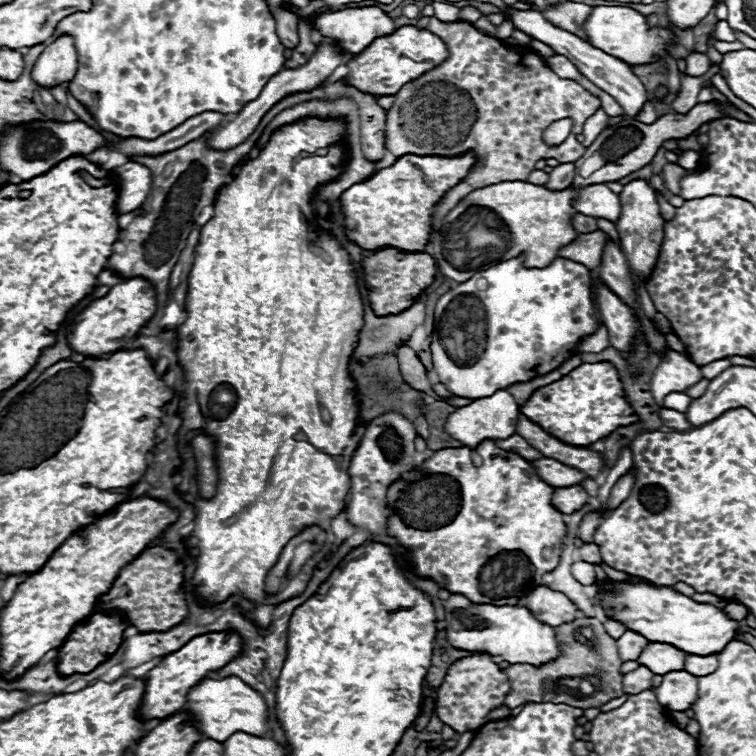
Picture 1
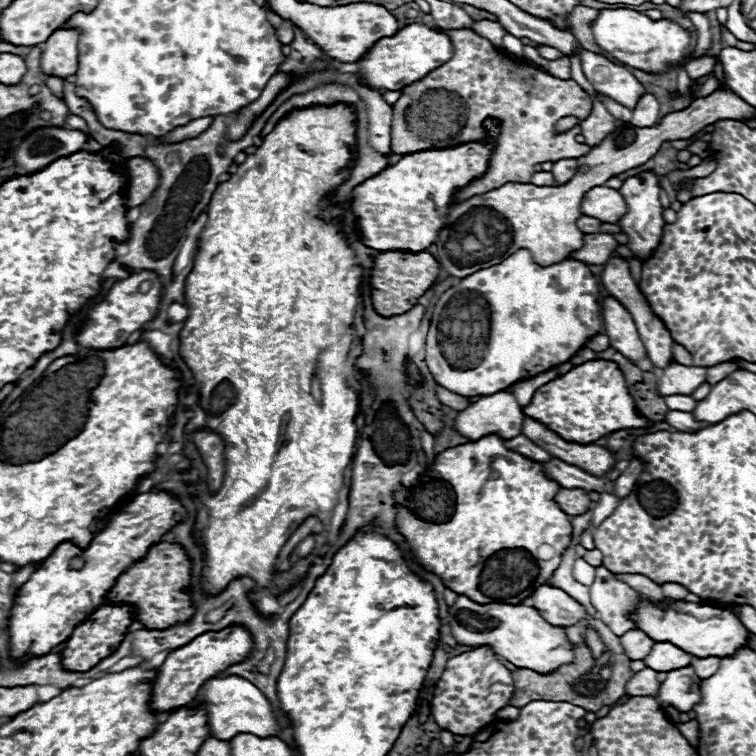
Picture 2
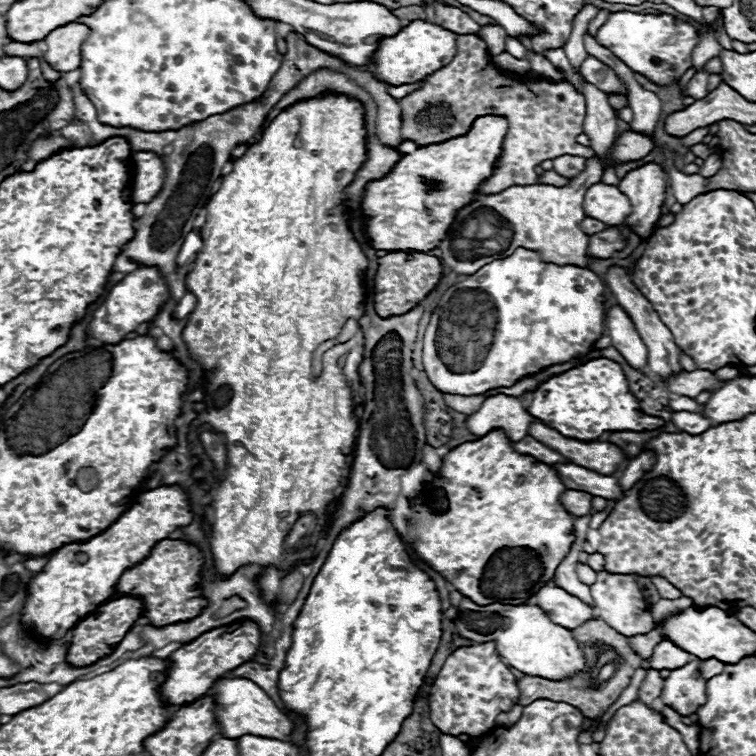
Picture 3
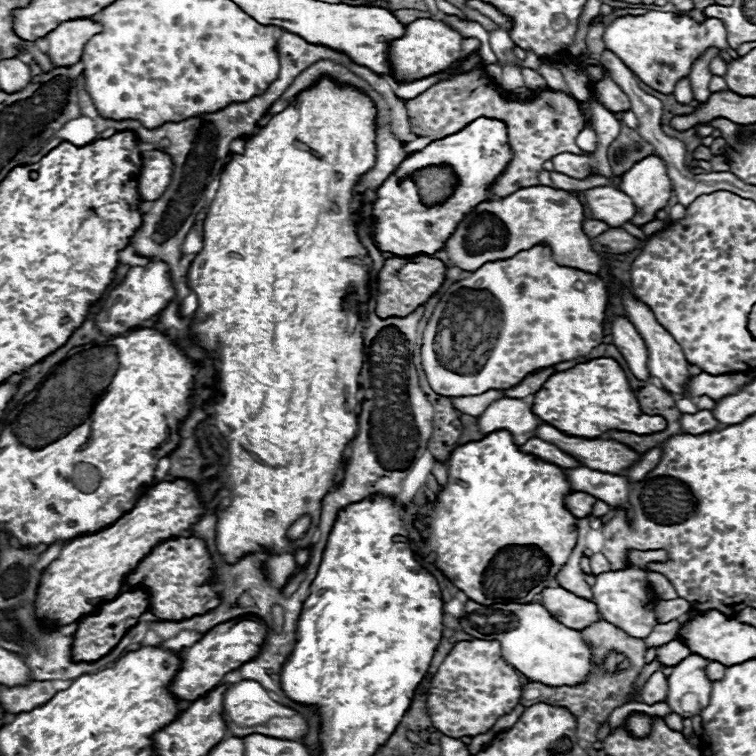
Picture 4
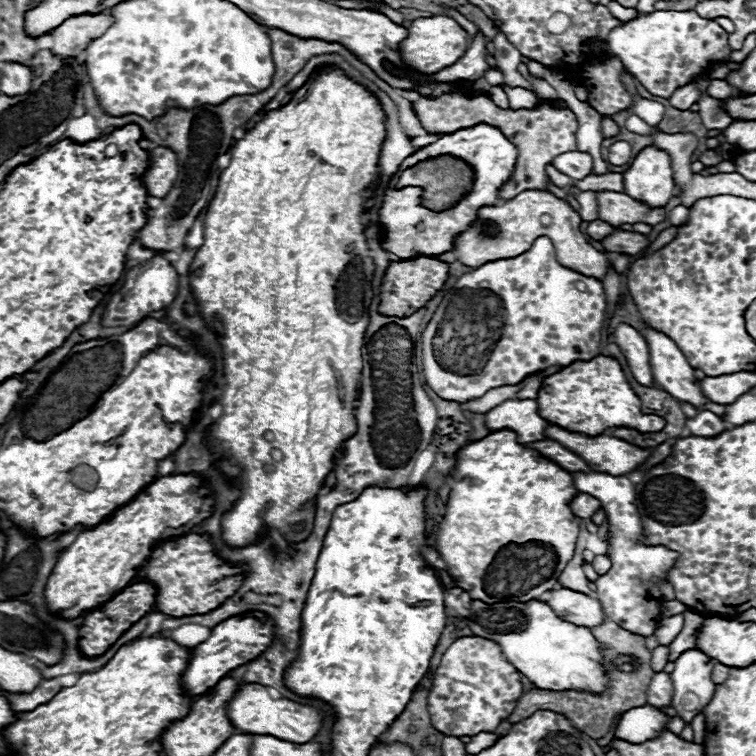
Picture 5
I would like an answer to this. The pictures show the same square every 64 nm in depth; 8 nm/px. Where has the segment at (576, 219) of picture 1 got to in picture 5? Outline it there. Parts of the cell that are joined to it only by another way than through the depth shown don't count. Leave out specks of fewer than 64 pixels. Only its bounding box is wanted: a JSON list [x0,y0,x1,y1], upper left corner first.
[586,220,614,240]

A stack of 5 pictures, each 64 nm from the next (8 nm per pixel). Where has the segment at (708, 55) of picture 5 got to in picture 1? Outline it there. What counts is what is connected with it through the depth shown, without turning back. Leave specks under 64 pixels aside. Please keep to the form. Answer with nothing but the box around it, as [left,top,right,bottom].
[584,6,670,64]

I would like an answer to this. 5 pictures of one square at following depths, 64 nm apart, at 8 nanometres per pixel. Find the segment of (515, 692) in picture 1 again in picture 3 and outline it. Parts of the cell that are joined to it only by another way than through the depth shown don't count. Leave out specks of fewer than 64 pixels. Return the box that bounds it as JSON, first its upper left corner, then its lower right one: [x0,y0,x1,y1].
[518,620,642,720]

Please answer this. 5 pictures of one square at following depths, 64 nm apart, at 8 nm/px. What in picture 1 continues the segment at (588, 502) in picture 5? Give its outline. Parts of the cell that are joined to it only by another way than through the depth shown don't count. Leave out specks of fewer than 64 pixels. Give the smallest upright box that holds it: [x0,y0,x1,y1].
[552,486,590,514]

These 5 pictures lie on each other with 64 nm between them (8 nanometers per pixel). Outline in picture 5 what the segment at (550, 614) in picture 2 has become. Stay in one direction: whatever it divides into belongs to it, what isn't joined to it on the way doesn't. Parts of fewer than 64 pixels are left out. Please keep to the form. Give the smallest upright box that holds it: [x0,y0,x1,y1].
[546,588,604,628]

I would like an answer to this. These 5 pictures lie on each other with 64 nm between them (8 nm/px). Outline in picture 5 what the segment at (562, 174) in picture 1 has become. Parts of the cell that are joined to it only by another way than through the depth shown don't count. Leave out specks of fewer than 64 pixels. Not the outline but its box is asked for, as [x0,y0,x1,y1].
[552,152,592,180]

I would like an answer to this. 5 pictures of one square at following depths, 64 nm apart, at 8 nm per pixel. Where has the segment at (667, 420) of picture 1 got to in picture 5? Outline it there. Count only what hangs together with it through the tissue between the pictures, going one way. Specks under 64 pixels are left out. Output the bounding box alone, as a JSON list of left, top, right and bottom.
[686,410,728,436]

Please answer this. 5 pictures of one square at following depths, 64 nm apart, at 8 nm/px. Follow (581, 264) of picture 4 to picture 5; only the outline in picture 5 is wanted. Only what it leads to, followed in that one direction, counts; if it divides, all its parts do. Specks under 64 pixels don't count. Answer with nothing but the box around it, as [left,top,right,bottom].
[452,190,608,280]

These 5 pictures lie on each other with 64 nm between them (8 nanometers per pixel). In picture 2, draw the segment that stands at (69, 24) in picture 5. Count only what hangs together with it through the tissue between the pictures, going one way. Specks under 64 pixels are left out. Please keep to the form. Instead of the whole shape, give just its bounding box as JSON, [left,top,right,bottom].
[36,30,78,78]

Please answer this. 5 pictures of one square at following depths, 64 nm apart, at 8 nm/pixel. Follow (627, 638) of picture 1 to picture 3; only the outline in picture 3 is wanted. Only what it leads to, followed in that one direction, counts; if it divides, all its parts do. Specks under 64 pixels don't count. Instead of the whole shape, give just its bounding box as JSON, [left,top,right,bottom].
[628,628,664,660]

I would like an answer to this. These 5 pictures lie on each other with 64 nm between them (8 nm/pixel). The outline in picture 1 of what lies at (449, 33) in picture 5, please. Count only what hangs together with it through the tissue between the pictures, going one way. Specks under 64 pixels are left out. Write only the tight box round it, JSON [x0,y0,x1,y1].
[344,26,448,98]

